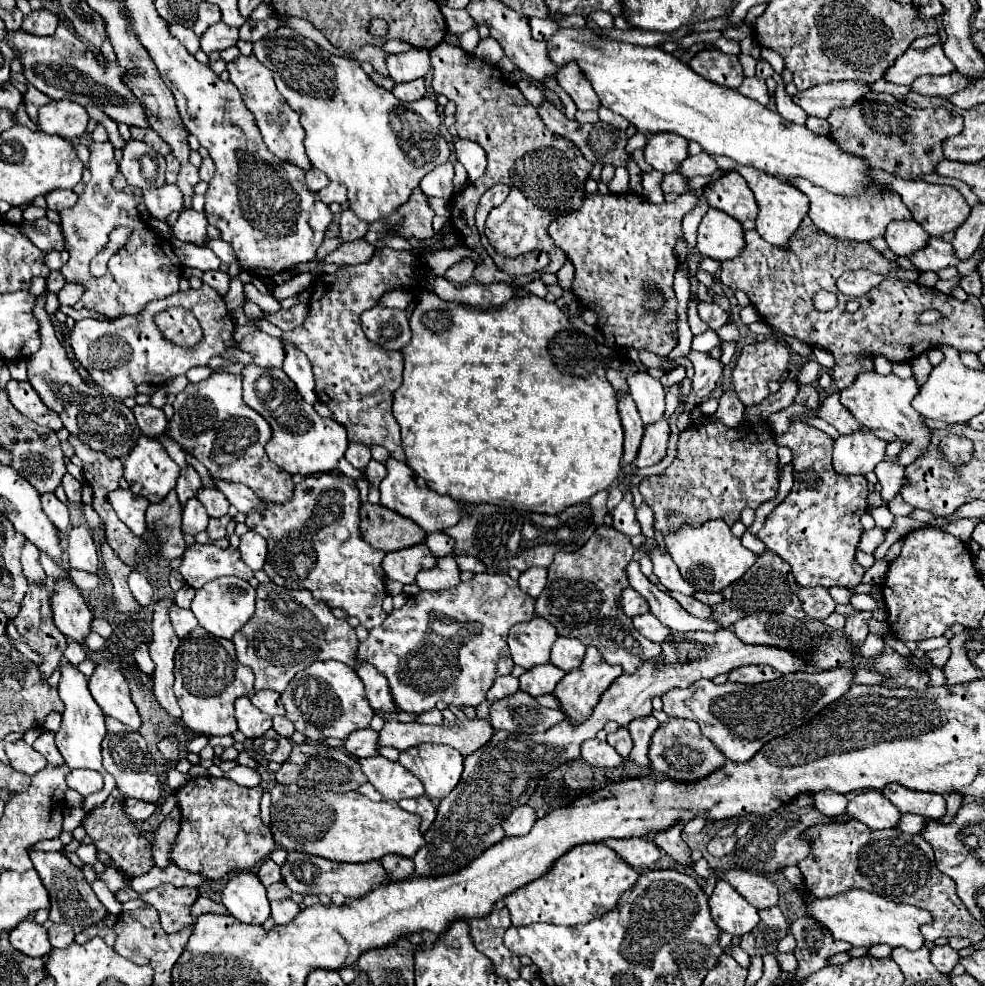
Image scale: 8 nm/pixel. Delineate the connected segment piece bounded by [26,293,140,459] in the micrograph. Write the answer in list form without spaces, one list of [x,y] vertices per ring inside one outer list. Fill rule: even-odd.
[[[46,293],[38,297],[38,303],[34,307],[34,315],[40,321],[42,347],[34,355],[30,355],[30,361],[26,361],[28,383],[40,395],[44,405],[48,405],[50,411],[58,413],[58,417],[64,423],[64,429],[68,429],[70,435],[76,435],[84,445],[90,445],[90,449],[106,453],[106,457],[110,459],[124,459],[136,447],[140,437],[136,419],[122,401],[116,401],[108,393],[104,395],[102,389],[90,387],[82,381],[72,361],[68,359],[62,343],[54,335],[54,325],[48,313],[44,311],[44,297]]]

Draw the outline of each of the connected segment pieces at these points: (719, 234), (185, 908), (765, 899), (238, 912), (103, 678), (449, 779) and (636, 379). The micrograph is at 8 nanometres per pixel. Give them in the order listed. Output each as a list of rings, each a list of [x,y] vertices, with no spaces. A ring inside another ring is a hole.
[[[708,209],[698,225],[698,251],[716,261],[728,261],[738,257],[744,249],[744,231],[738,221]]]
[[[160,885],[150,891],[150,905],[158,911],[158,915],[162,915],[162,929],[166,933],[180,931],[194,921],[190,915],[190,907],[196,897],[198,891],[194,887]]]
[[[736,867],[724,871],[722,875],[724,881],[728,881],[756,909],[768,909],[778,903],[778,889],[766,875],[750,873]]]
[[[242,871],[232,875],[232,879],[222,889],[220,897],[228,913],[240,923],[262,925],[270,917],[266,887],[252,871]]]
[[[102,661],[94,669],[90,677],[90,693],[104,711],[104,715],[110,715],[130,729],[138,731],[140,717],[130,699],[128,683],[116,661]]]
[[[418,745],[400,753],[400,765],[416,775],[424,785],[426,797],[442,799],[446,797],[460,781],[464,757],[448,745]]]
[[[638,371],[628,379],[630,395],[636,401],[638,413],[646,425],[658,421],[664,413],[664,387],[646,371]]]

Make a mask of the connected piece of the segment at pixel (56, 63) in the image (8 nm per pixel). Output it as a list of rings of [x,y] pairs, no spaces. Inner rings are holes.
[[[60,25],[56,35],[52,37],[36,37],[24,31],[8,33],[8,37],[10,45],[16,47],[20,53],[28,83],[50,99],[70,99],[82,107],[94,105],[100,107],[116,123],[126,123],[130,127],[148,127],[142,105],[122,81],[124,69],[118,63],[98,61],[88,49],[88,45],[80,37],[76,37],[68,27]]]

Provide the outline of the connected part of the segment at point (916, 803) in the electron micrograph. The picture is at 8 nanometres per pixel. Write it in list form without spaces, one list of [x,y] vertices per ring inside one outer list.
[[[896,783],[886,785],[882,793],[898,807],[900,813],[916,813],[924,819],[940,819],[946,813],[946,801],[938,793],[912,791]]]

